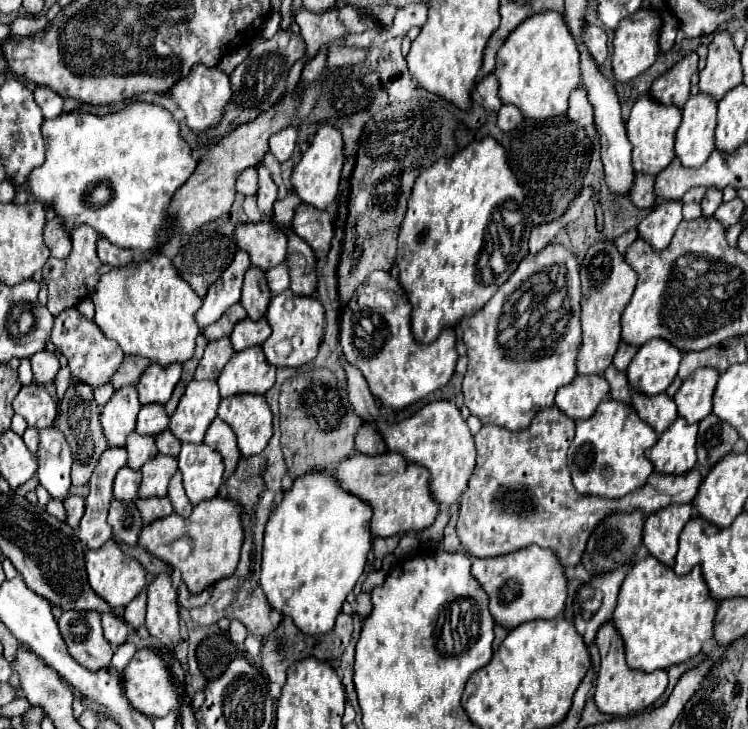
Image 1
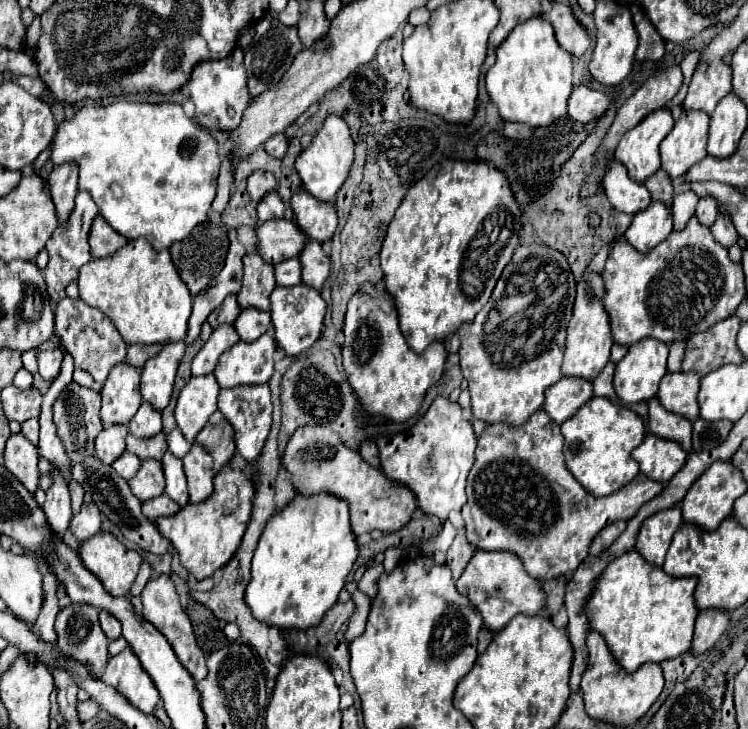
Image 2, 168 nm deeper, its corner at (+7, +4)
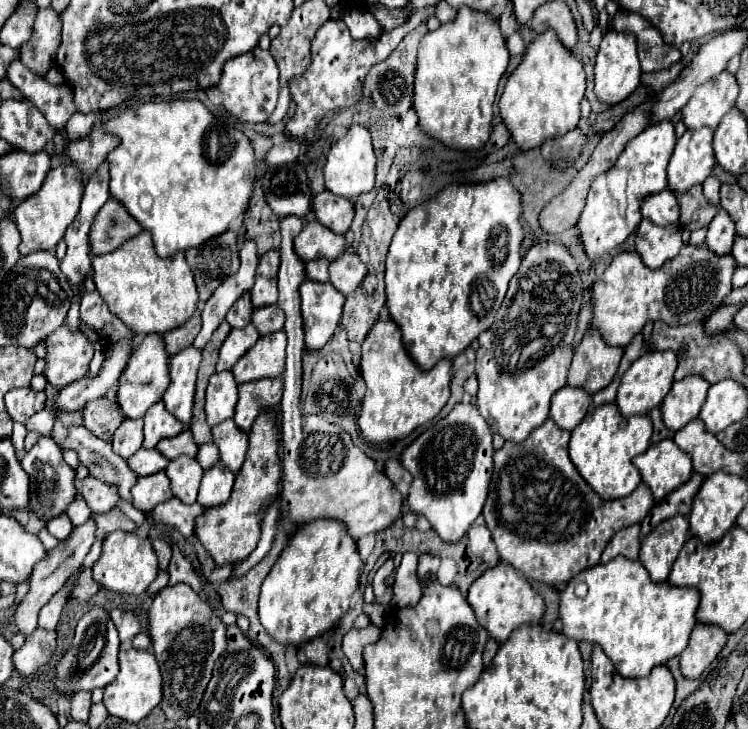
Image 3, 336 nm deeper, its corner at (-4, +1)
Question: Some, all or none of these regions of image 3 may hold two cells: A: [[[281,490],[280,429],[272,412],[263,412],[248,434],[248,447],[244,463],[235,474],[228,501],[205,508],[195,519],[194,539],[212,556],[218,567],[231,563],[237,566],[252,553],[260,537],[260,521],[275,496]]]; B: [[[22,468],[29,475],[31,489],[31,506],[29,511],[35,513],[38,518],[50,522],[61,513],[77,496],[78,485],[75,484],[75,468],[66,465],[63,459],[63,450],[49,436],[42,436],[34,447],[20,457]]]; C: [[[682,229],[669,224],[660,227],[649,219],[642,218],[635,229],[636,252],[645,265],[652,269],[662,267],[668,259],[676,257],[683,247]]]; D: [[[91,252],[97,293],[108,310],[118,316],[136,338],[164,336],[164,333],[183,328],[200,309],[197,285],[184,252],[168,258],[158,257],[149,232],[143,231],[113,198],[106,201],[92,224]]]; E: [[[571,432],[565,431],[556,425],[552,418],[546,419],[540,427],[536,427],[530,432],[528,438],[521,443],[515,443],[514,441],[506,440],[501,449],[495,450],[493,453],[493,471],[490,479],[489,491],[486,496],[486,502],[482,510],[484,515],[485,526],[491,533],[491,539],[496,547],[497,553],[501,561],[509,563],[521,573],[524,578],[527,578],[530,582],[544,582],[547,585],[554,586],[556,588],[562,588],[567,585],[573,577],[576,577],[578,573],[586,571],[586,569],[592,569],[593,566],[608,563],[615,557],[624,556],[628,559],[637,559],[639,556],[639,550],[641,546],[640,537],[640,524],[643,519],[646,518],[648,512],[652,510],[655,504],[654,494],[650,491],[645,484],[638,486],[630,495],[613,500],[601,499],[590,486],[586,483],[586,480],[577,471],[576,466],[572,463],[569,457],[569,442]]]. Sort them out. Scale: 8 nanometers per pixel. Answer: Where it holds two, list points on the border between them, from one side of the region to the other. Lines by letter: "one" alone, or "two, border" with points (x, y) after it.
A: one
B: one
C: one
D: two, border (142, 230), (114, 251), (93, 256)
E: two, border (639, 524), (633, 523), (622, 527), (603, 548), (600, 555), (601, 561)

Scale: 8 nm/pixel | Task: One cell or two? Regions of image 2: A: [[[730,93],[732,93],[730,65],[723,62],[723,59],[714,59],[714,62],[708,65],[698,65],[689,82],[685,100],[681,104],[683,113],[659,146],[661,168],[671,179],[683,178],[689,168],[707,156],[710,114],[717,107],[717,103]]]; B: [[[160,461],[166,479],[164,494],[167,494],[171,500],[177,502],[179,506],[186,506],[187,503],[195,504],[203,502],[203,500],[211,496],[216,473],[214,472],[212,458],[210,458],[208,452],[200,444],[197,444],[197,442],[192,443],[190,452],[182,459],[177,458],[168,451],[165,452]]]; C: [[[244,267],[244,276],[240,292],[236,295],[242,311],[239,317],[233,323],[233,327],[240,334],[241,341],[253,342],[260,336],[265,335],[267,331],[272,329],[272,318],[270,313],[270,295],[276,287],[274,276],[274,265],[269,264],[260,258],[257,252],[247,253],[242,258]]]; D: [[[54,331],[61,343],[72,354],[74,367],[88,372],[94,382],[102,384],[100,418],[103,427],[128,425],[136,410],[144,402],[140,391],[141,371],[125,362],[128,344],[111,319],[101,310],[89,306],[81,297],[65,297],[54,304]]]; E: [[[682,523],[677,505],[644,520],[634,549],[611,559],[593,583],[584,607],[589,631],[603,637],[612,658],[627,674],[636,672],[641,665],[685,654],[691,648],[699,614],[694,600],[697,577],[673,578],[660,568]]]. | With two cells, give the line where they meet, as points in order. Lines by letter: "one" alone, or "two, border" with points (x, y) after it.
A: two, border (683, 111), (686, 109), (699, 109), (709, 115)
B: two, border (182, 459), (186, 481), (189, 502)
C: two, border (242, 309), (251, 306), (256, 309), (269, 311)
D: two, border (124, 361), (117, 363), (108, 372), (102, 384)
E: two, border (634, 548), (646, 561), (659, 567)

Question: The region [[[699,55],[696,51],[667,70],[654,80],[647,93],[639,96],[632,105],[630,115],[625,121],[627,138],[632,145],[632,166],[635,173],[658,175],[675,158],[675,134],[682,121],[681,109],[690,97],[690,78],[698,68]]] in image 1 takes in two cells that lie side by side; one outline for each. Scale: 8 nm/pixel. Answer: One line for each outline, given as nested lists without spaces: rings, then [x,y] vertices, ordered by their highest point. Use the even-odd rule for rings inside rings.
[[[693,51],[677,62],[673,68],[667,70],[665,74],[658,76],[648,91],[653,101],[682,109],[691,95],[690,78],[696,72],[698,62],[699,55]]]
[[[648,92],[637,98],[625,121],[627,138],[632,145],[631,158],[635,173],[658,175],[670,165],[675,158],[675,134],[681,121],[681,108],[661,105],[661,102],[653,101]]]

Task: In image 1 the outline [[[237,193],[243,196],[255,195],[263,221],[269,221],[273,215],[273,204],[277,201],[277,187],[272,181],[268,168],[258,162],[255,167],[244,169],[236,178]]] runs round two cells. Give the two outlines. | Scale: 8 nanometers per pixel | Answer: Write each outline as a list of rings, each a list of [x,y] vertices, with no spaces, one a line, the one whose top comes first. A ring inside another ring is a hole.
[[[258,162],[255,166],[258,179],[258,189],[256,191],[256,199],[259,211],[263,216],[263,221],[269,221],[273,215],[273,204],[277,201],[277,187],[272,181],[272,177],[268,168],[263,166],[262,162]]]
[[[255,167],[244,169],[236,178],[235,187],[237,193],[243,196],[256,195],[258,189],[258,179]]]

